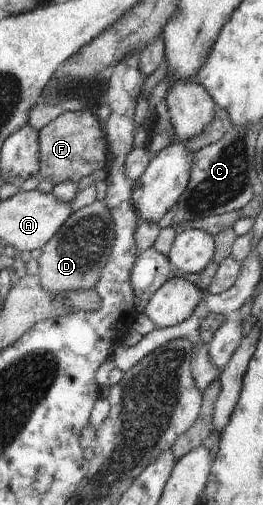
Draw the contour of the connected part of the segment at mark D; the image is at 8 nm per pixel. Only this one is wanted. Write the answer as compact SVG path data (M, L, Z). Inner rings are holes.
M103 201L73 212L55 235L42 247L38 258L38 276L43 289L54 296L68 291L88 290L99 281L114 244L114 225L109 208Z

